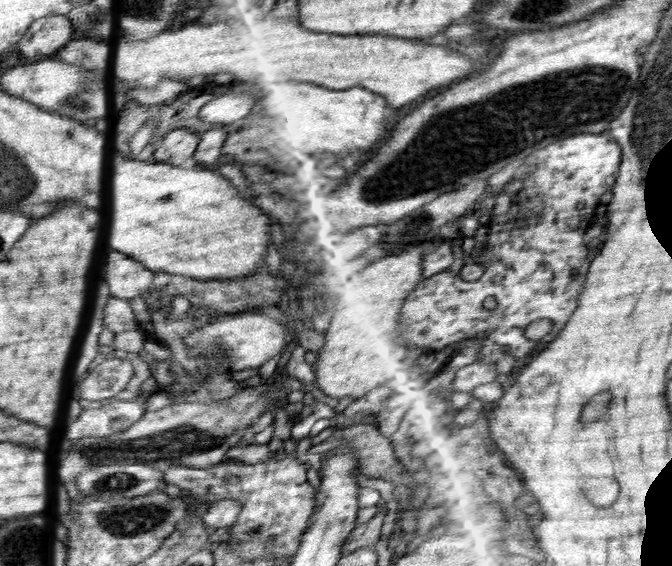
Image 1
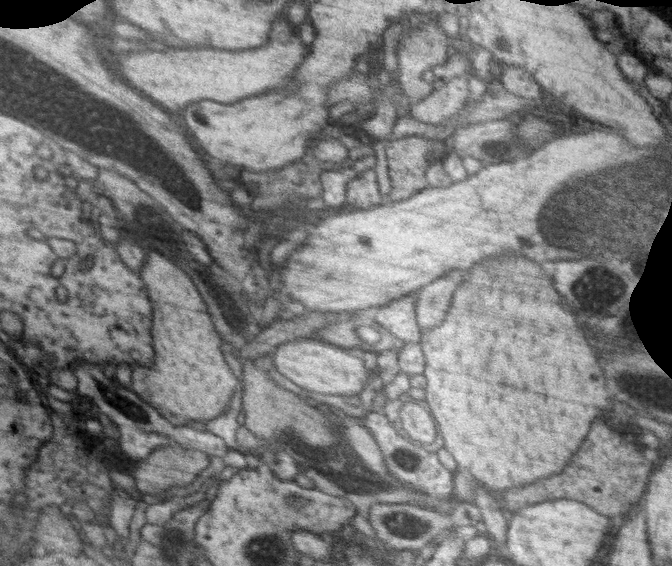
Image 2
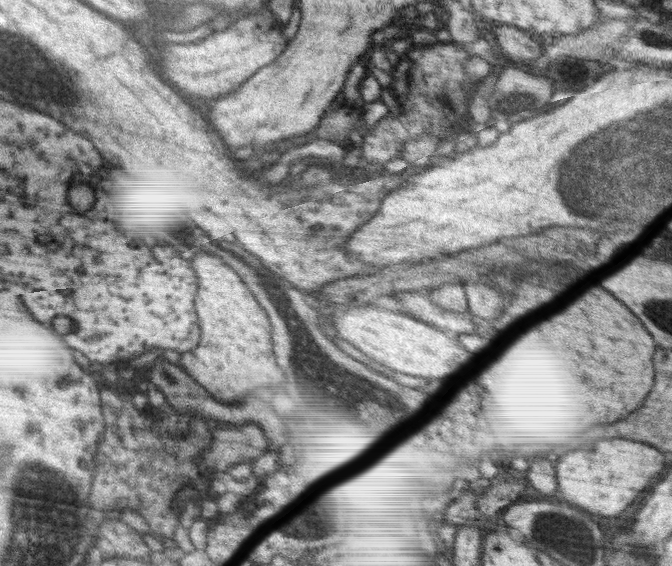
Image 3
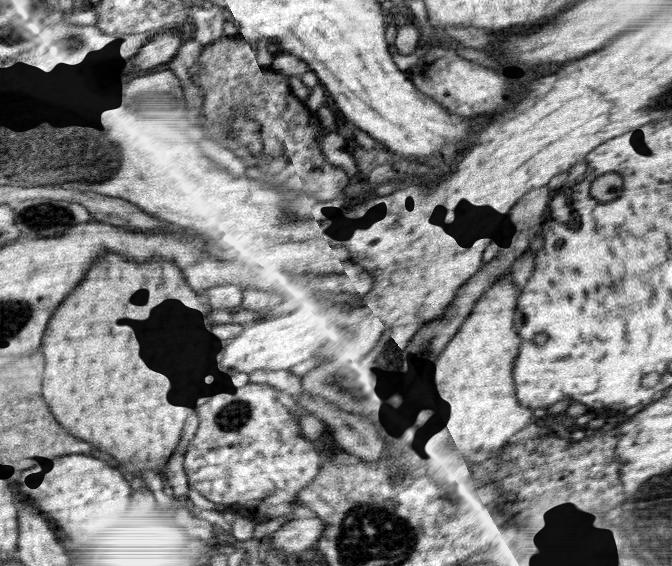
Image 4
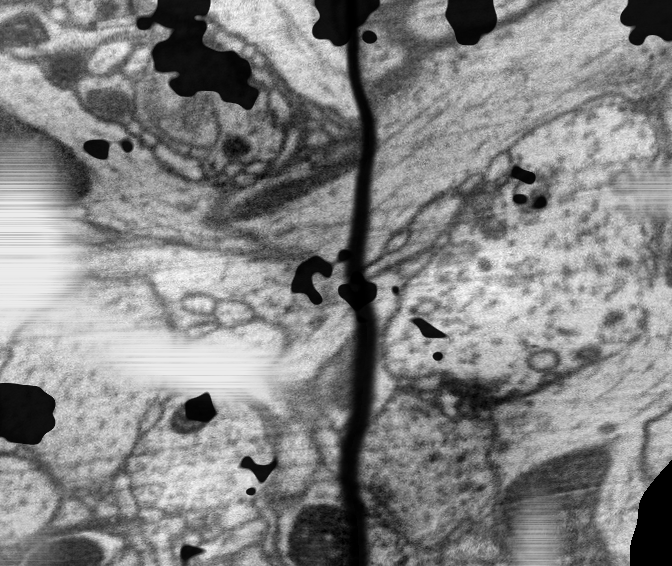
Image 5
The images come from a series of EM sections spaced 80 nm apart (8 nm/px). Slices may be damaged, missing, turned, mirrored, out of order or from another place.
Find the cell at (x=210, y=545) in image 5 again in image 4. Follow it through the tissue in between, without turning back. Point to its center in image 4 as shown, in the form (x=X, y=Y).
(x=298, y=535)

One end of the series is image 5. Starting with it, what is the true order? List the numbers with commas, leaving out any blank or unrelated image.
5, 4, 3, 2, 1

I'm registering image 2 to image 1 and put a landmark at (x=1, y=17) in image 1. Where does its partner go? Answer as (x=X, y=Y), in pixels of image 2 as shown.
(x=571, y=72)

